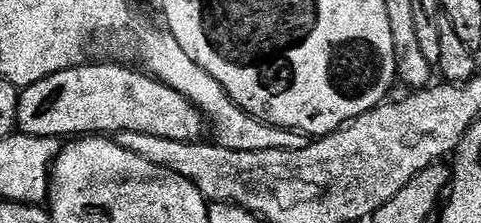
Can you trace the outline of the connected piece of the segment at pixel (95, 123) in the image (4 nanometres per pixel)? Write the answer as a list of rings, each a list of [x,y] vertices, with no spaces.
[[[90,62],[81,64],[77,68],[68,68],[62,72],[51,74],[47,78],[43,78],[43,82],[35,82],[31,86],[20,89],[21,97],[19,98],[19,106],[17,107],[17,128],[26,136],[52,136],[54,138],[80,138],[90,134],[116,134],[119,132],[138,132],[139,134],[155,134],[159,138],[171,138],[175,142],[197,142],[202,139],[201,136],[207,132],[207,121],[197,107],[191,102],[187,102],[187,98],[183,98],[183,94],[179,94],[179,90],[175,90],[171,86],[167,86],[162,80],[156,79],[144,71],[136,70],[132,72],[132,67],[126,66],[121,62],[108,62],[109,64],[97,64],[101,62]]]

